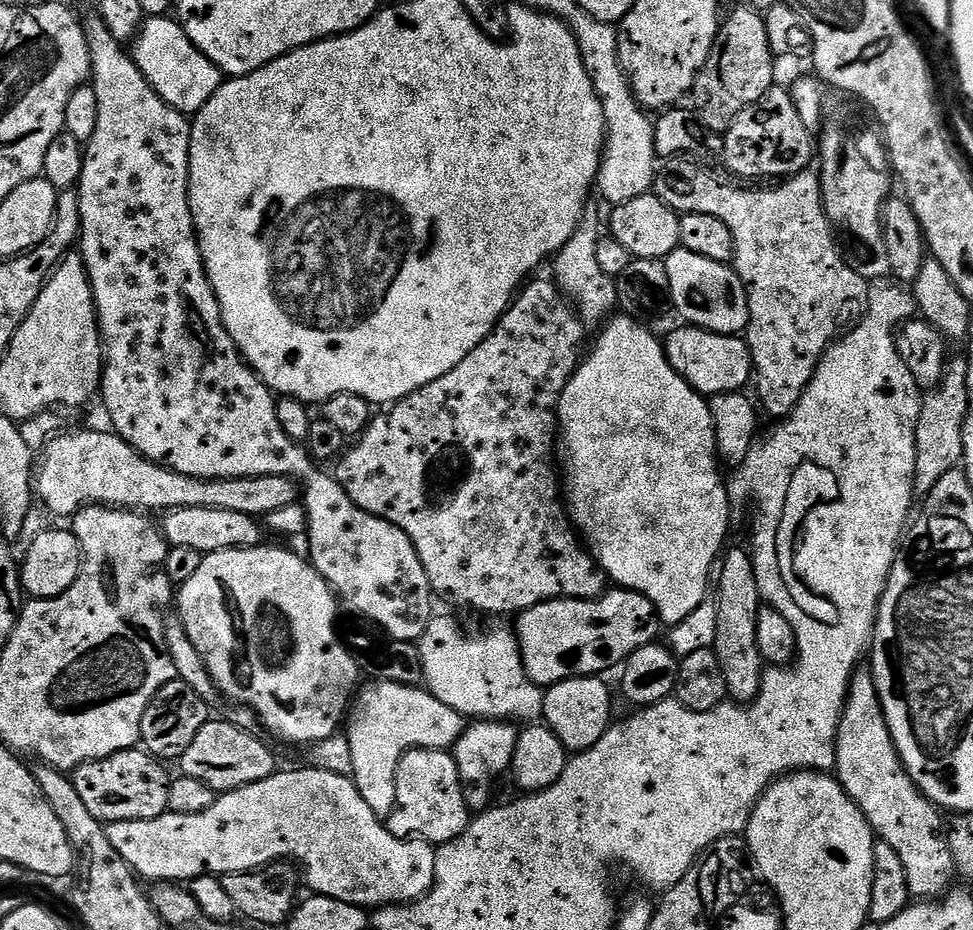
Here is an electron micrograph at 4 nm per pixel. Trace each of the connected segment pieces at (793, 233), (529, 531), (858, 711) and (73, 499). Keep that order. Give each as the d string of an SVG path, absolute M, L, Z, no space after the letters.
M692 158L665 159L656 174L654 195L678 214L710 214L710 218L718 218L718 222L726 222L726 226L730 226L736 251L734 269L748 292L749 324L746 339L748 349L752 352L755 395L763 411L765 408L775 418L789 416L794 406L798 406L806 386L810 386L825 352L845 332L851 332L868 313L869 281L863 280L844 260L832 221L824 209L820 178L815 171L800 172L785 179L781 188L751 192L748 188L731 188L716 180L714 173L699 166L704 167Z
M536 280L525 283L518 295L513 299L509 309L496 324L495 330L450 374L422 386L406 398L397 400L387 409L388 416L373 415L368 429L360 433L358 442L347 449L339 457L334 469L336 481L350 494L350 498L362 510L388 520L398 526L410 538L422 566L426 570L426 578L430 578L430 586L437 597L452 596L456 604L465 604L468 608L477 608L480 612L493 612L496 616L508 616L533 608L543 600L594 600L603 596L606 591L606 577L599 564L587 547L582 546L562 499L562 484L557 479L558 472L554 464L554 449L558 444L558 412L560 399L578 367L582 356L580 343L584 340L585 321L580 319L577 305L562 291L559 283L548 280Z
M864 666L856 669L848 687L844 713L838 726L834 775L846 790L848 797L856 803L858 810L862 810L866 822L870 822L876 839L886 842L886 846L892 847L897 852L903 868L906 869L906 886L910 886L912 897L920 902L943 897L957 879L954 858L950 854L946 820L943 820L945 817L942 815L941 809L930 803L920 793L918 786L904 768L904 763L894 746L894 738L890 734L884 717L882 702L878 698L878 686L874 682L871 671Z
M111 430L105 432L72 432L69 436L57 435L49 439L42 449L42 455L34 468L34 496L41 500L53 517L71 518L90 504L102 504L114 508L139 510L145 514L163 514L174 508L209 508L210 510L231 510L238 514L250 514L257 518L267 518L274 510L297 503L302 496L302 488L290 476L262 474L242 478L222 478L221 480L199 480L186 474L178 474L172 468L163 468L140 456L133 448Z

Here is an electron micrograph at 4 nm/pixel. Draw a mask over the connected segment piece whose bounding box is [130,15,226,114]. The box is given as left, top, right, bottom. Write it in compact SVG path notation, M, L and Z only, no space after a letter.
M171 15L147 17L131 45L130 55L160 99L185 114L200 112L226 79L220 68L190 42L186 30Z

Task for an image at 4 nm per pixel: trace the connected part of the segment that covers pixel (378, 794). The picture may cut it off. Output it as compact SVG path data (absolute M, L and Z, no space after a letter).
M372 680L366 684L357 691L346 717L346 735L354 761L354 770L350 778L356 783L356 788L362 794L366 806L370 806L370 810L374 810L376 816L387 818L396 805L398 762L402 762L402 758L412 748L451 749L456 739L464 733L466 720L458 710L450 710L446 702L438 702L438 698L434 698L427 687L411 688L405 684L395 684L385 680Z

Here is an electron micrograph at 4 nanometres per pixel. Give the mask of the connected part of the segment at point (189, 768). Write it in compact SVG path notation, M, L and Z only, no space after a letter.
M226 718L209 719L208 724L198 730L194 742L186 746L186 754L180 756L179 771L190 778L198 778L198 782L206 782L206 786L210 786L210 790L218 794L262 782L277 771L278 764L275 754L258 737L256 732L242 730Z

